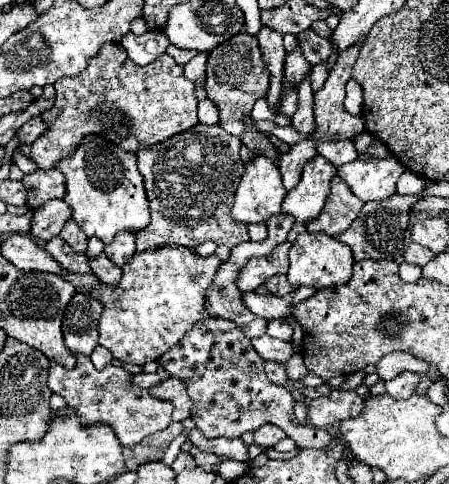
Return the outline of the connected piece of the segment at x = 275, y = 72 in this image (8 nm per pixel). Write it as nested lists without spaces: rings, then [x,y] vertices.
[[[262,27],[258,33],[258,43],[262,49],[262,57],[266,61],[266,69],[270,71],[270,85],[268,85],[268,105],[276,113],[276,101],[280,101],[280,89],[284,81],[284,45],[282,35],[274,33],[272,29]]]

